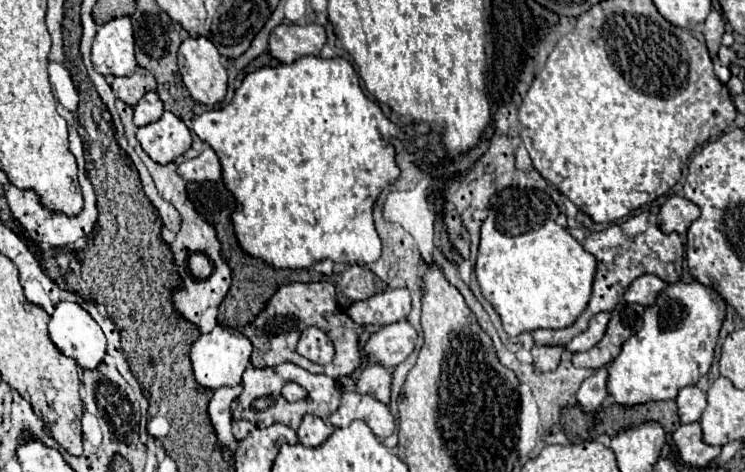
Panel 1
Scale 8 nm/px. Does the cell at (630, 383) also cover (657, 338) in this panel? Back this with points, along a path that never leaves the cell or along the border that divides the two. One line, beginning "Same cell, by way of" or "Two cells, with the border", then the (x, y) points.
Same cell, by way of (645, 353)

